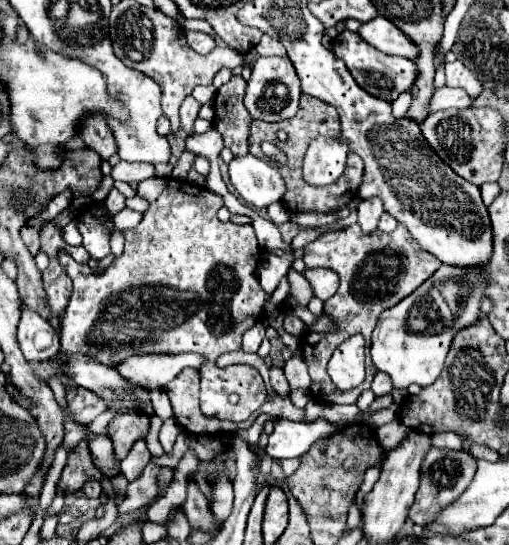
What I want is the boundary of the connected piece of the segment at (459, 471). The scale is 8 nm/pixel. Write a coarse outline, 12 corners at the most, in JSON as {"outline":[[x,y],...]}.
{"outline":[[429,448],[409,510],[429,524],[471,484],[477,460]]}

